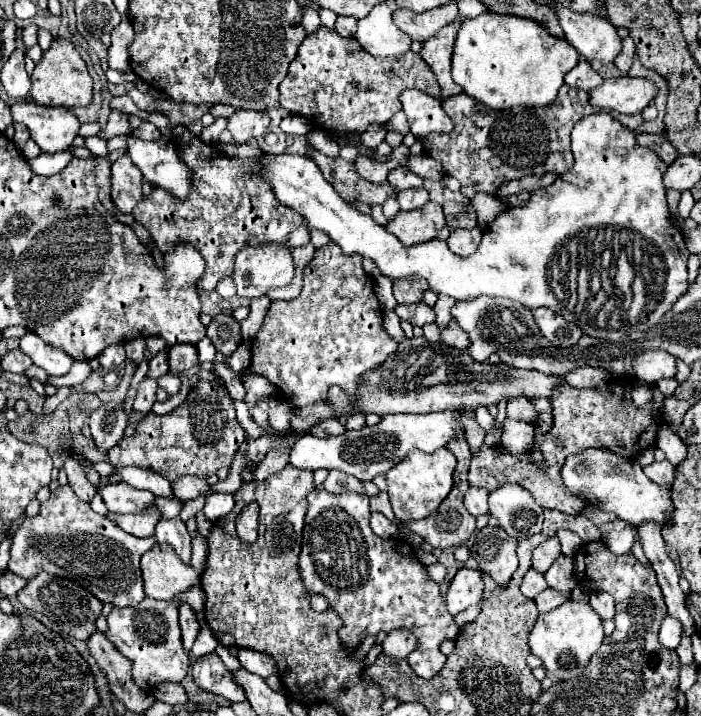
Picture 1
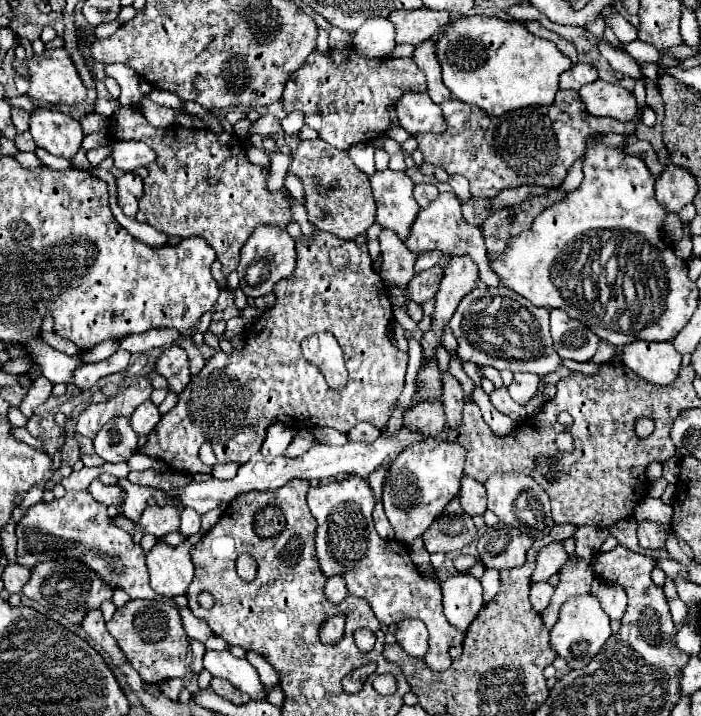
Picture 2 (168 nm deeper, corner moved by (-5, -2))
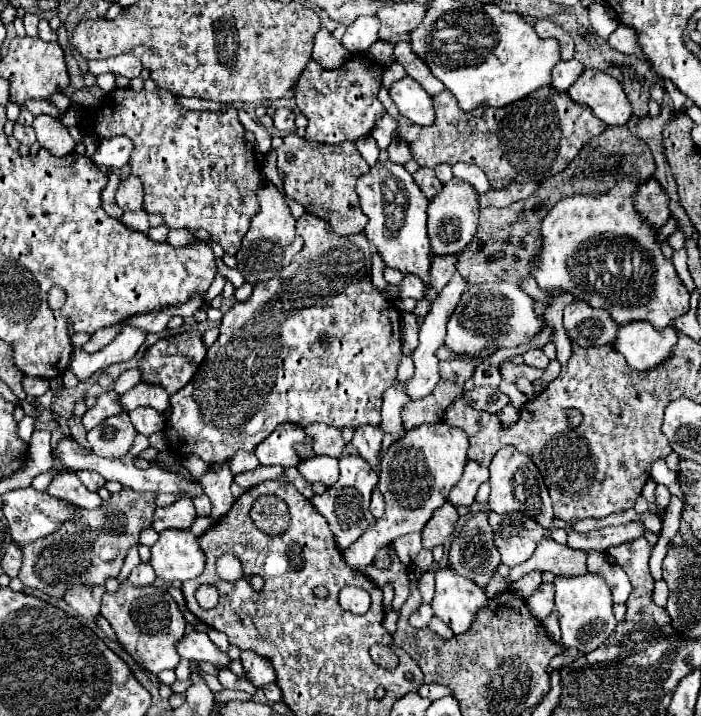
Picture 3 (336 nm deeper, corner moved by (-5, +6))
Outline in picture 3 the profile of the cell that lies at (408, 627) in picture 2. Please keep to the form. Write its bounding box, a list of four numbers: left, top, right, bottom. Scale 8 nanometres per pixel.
[409,604,433,628]

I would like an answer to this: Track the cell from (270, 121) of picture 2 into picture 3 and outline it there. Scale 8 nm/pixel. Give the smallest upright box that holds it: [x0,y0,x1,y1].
[273,108,295,132]

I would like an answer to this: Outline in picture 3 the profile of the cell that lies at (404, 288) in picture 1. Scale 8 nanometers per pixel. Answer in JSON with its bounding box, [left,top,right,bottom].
[431,256,457,292]

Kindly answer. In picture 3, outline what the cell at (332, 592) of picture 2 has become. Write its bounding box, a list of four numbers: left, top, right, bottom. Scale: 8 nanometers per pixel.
[345,422,467,570]

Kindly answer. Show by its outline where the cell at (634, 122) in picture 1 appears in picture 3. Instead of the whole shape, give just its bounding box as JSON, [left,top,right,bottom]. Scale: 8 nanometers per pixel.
[399,86,607,188]

